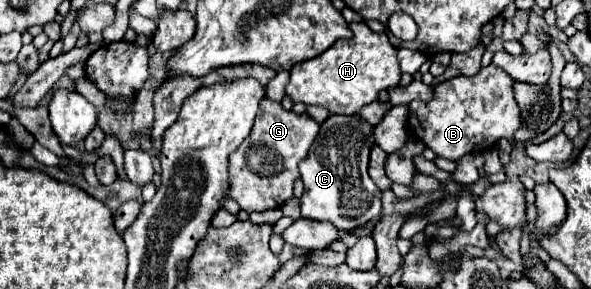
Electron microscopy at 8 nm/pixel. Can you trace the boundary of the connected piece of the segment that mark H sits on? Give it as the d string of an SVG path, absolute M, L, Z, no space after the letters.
M364 21L350 23L352 37L336 41L322 55L302 61L290 69L290 81L286 93L294 103L302 101L306 105L322 105L330 113L356 115L364 105L378 99L382 89L396 87L400 83L400 67L396 59L396 49L390 45L384 33L372 31Z

